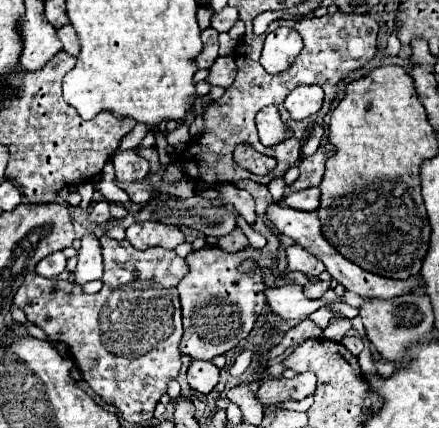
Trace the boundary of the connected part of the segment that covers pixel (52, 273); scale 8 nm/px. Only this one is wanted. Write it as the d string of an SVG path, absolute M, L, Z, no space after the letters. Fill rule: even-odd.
M53 252L49 254L49 258L43 258L35 270L45 278L57 278L59 274L65 272L65 264L67 264L67 258L63 256L63 252Z

